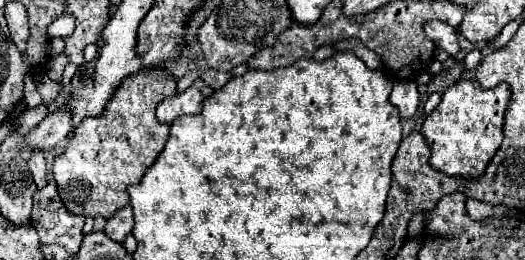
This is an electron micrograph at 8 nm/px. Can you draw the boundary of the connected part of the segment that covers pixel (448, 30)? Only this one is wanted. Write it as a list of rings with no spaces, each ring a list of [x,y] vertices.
[[[430,20],[424,24],[426,36],[436,44],[436,48],[446,50],[448,54],[458,52],[458,40],[456,40],[456,30],[440,20]]]

